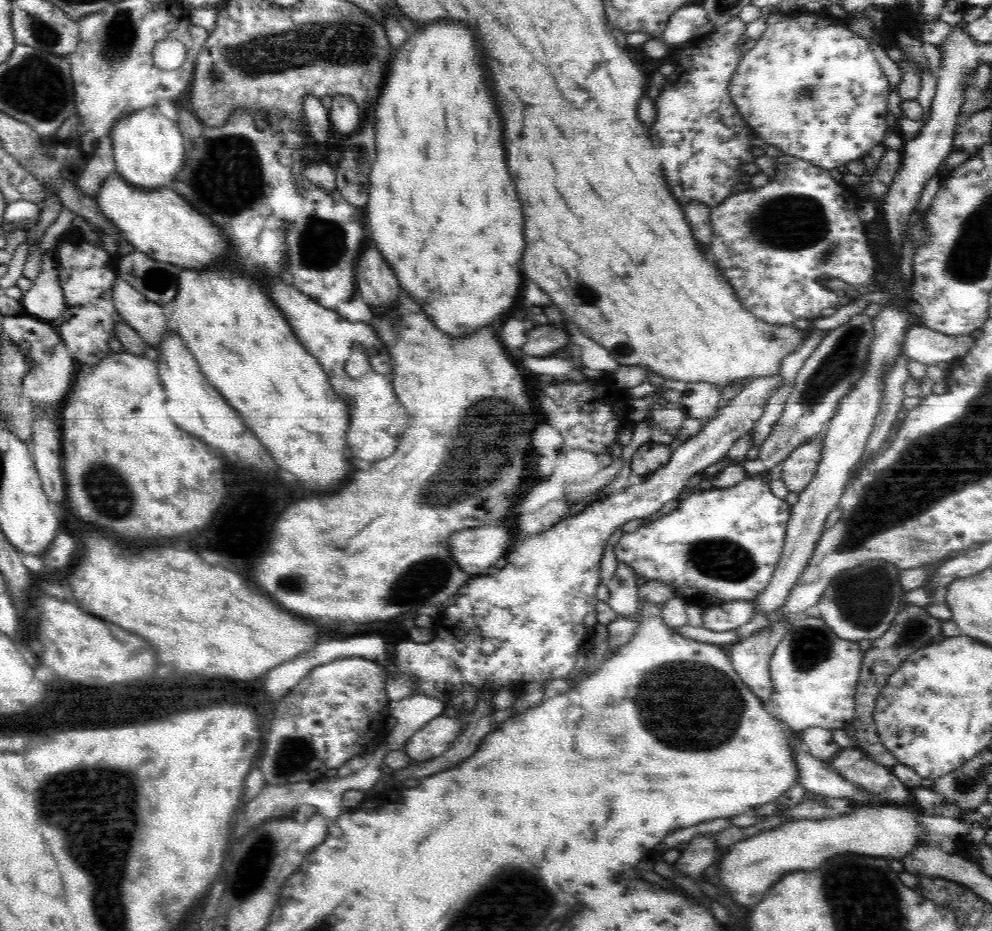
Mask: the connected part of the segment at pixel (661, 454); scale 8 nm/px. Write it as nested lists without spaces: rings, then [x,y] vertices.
[[[650,439],[644,442],[632,458],[631,472],[634,479],[645,478],[670,462],[673,449],[670,445],[654,443]]]

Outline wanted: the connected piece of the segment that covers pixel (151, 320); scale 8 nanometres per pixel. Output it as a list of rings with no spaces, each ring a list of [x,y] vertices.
[[[116,280],[112,286],[114,306],[130,325],[145,340],[146,344],[157,349],[162,338],[169,332],[168,319],[157,302],[150,302],[132,285]]]

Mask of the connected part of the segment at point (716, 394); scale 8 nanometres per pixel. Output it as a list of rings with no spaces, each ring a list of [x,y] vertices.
[[[692,381],[686,384],[686,390],[684,390],[682,396],[682,411],[685,412],[688,419],[712,420],[715,415],[715,411],[720,408],[720,401],[722,400],[722,393],[714,383]]]

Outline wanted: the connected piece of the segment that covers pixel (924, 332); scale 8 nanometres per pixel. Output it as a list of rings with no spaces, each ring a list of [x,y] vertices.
[[[916,323],[904,334],[902,353],[906,359],[917,360],[926,366],[940,363],[945,366],[968,354],[974,345],[971,335],[950,336]]]

